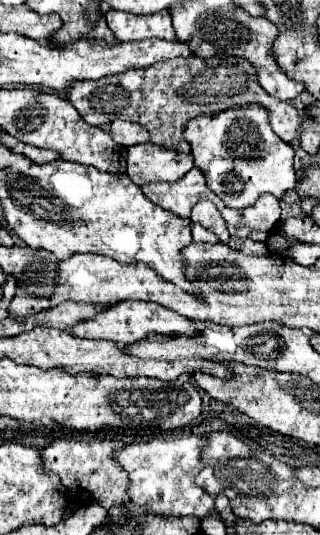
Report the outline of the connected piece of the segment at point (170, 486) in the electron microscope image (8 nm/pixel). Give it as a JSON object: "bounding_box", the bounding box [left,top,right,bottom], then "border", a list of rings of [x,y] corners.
{"bounding_box":[113,436,215,518],"border":[[[183,436],[175,440],[151,440],[151,442],[133,442],[127,444],[123,450],[113,452],[113,460],[119,462],[127,474],[129,474],[129,488],[127,494],[133,502],[139,506],[145,506],[149,512],[159,516],[197,516],[203,518],[213,510],[215,498],[209,496],[205,490],[201,490],[193,478],[201,472],[201,450],[205,446],[205,440],[201,436]]]}

